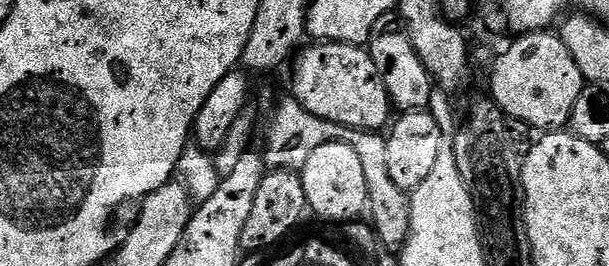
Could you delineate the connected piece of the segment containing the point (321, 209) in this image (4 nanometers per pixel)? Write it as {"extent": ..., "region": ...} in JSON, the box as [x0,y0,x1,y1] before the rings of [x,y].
{"extent":[301,141,367,223],"region":[[[330,141],[317,147],[317,151],[305,159],[301,176],[310,212],[315,212],[327,221],[339,221],[338,223],[350,223],[364,216],[367,207],[365,167],[361,167],[361,159],[357,159],[353,147],[343,141]]]}

